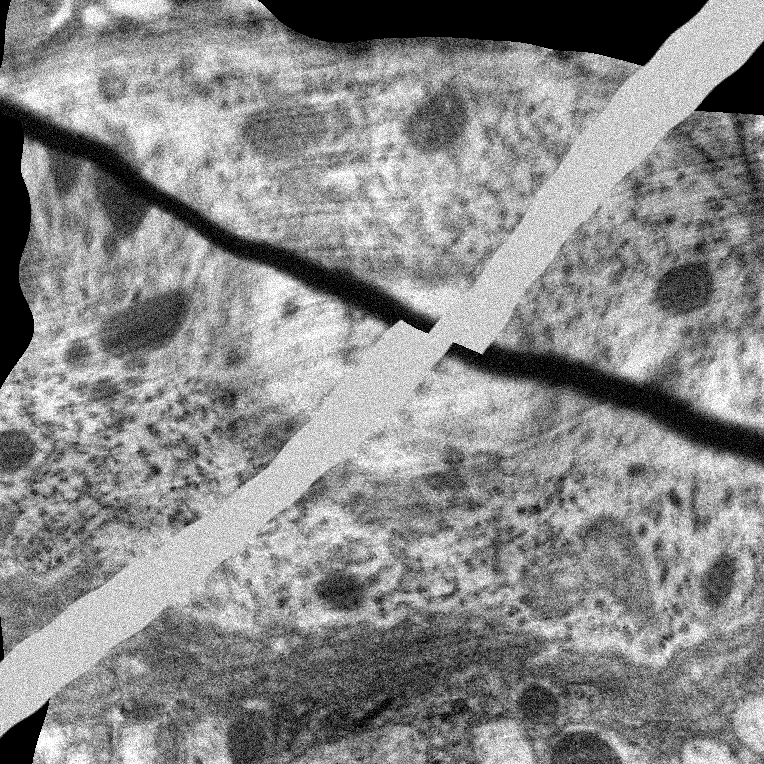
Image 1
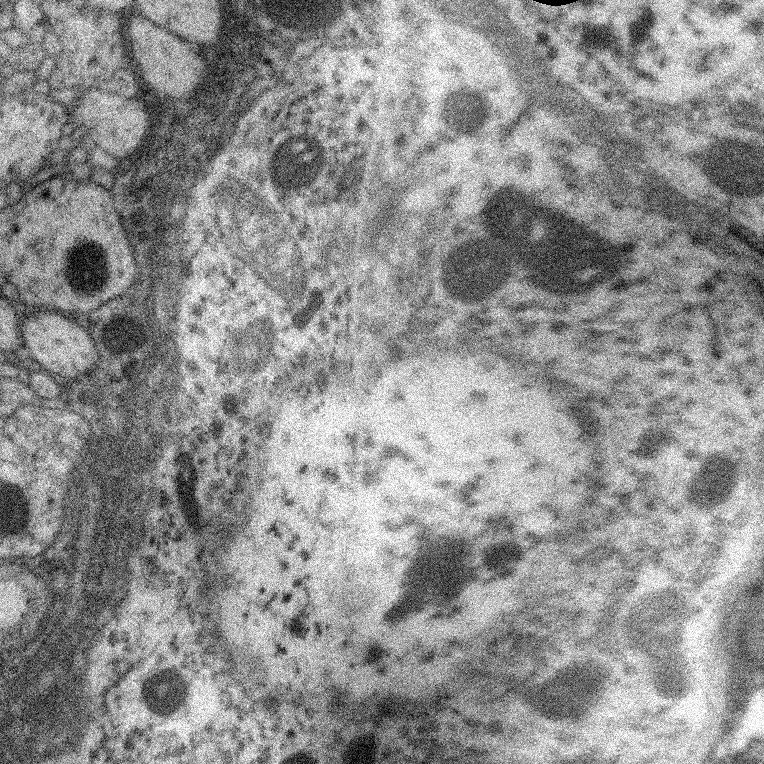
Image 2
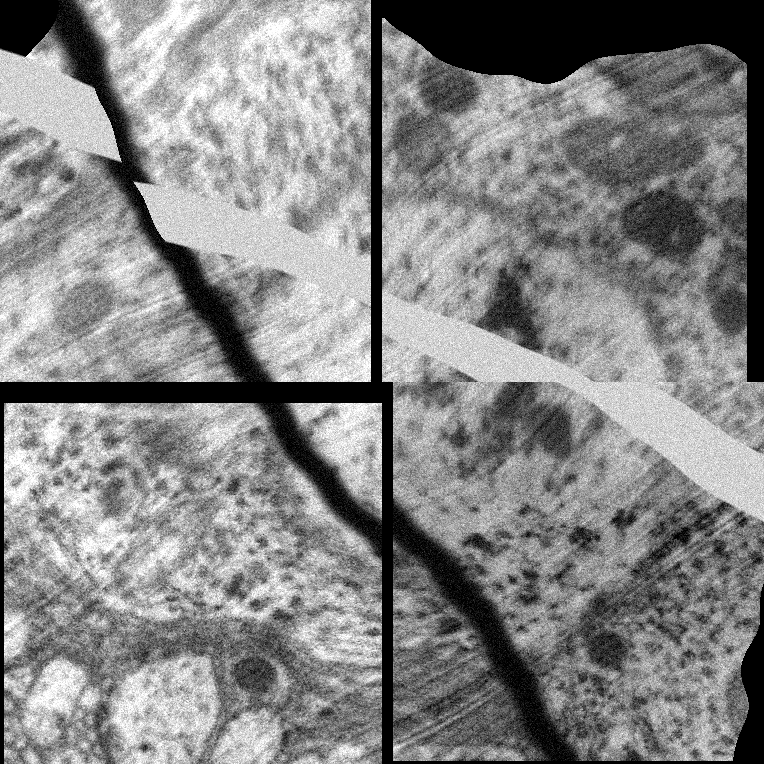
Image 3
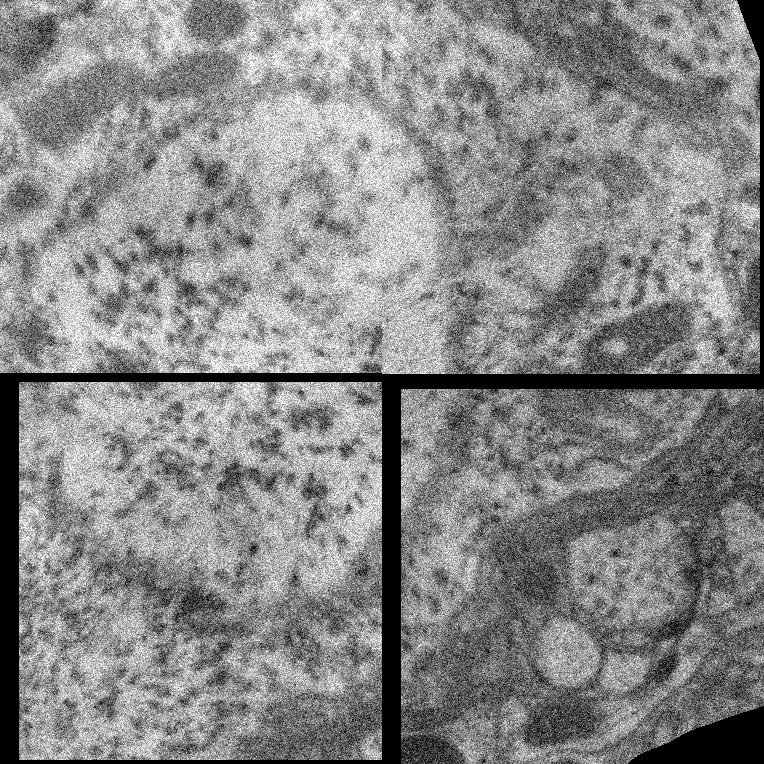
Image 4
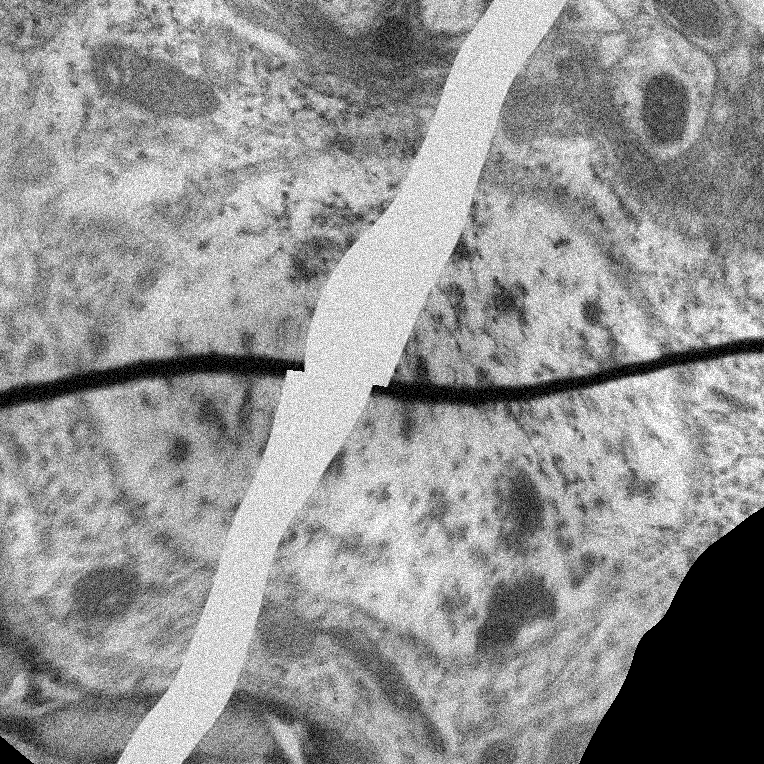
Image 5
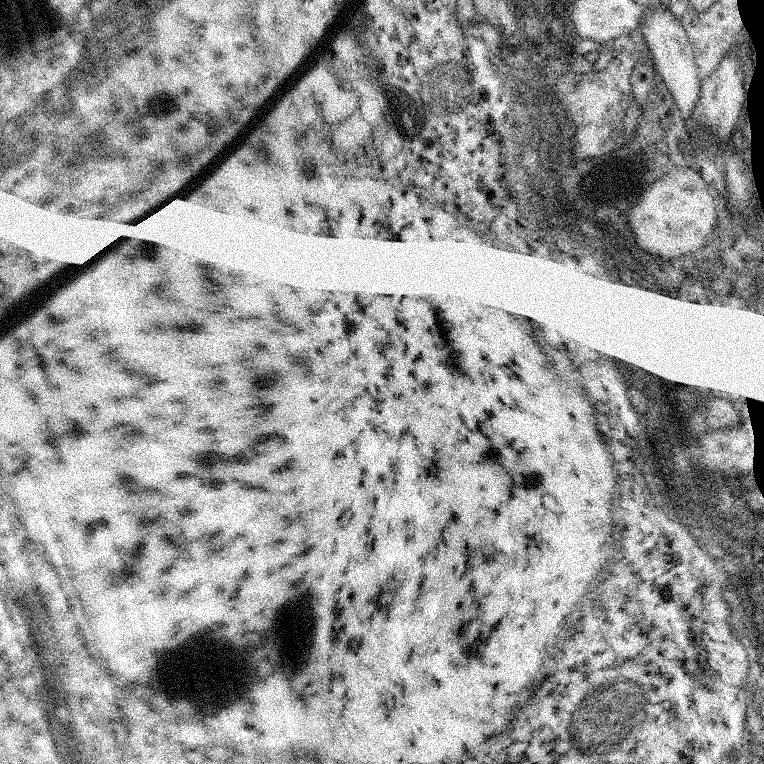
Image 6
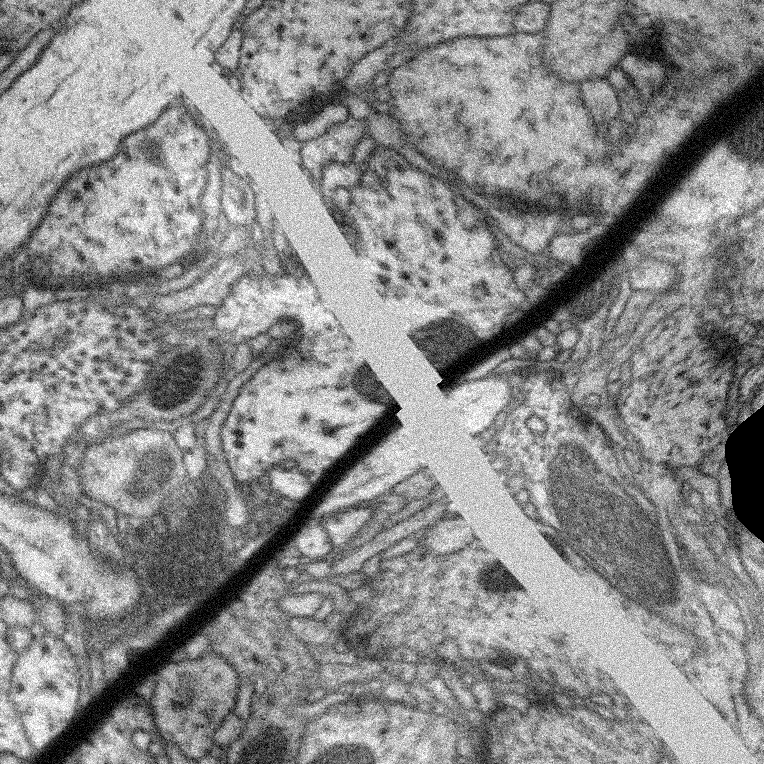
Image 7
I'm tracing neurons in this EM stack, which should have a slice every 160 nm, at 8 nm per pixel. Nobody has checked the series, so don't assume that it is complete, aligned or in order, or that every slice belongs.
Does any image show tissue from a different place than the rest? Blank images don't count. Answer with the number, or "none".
7

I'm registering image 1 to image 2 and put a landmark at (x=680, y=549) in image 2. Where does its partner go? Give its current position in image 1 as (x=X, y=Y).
(x=377, y=131)

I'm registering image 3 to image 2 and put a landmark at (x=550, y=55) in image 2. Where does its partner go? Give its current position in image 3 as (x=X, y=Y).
(x=56, y=194)

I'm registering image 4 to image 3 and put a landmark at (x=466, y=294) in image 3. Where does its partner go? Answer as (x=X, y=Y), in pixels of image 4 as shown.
(x=190, y=231)

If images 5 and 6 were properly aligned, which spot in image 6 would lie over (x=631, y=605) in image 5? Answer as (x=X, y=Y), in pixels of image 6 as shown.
(x=287, y=762)

